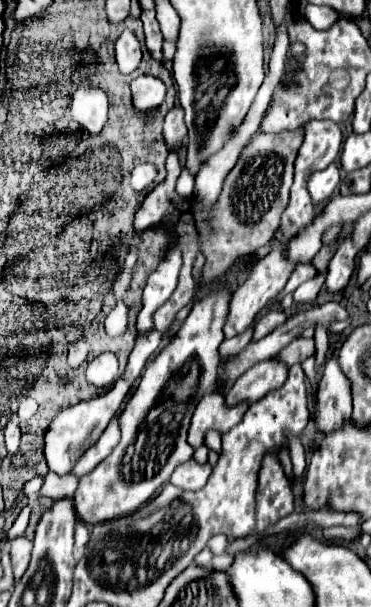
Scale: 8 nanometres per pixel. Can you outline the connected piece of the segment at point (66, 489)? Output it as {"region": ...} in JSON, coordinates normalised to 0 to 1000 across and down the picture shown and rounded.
{"region":[[[132,776],[119,789],[113,801],[113,815],[135,819],[146,824],[170,819],[194,819],[210,801],[213,787],[181,783],[159,786],[146,778]]]}

